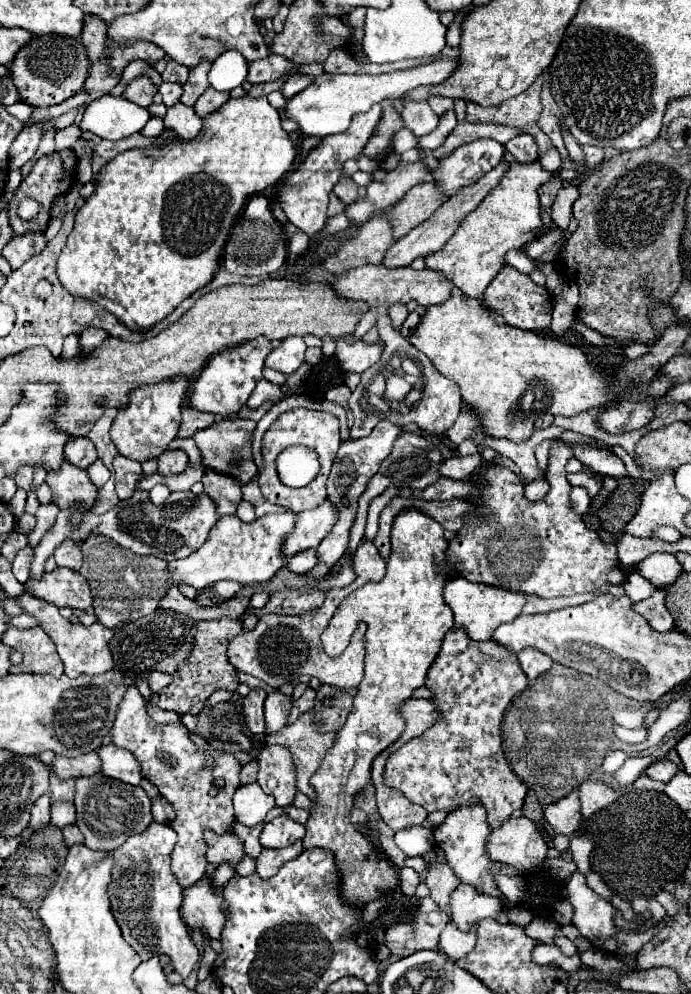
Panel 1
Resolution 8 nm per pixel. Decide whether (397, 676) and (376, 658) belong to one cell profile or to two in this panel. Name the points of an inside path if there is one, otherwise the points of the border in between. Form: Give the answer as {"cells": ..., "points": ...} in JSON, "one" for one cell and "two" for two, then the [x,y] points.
{"cells":"one","points":[[387,669]]}

